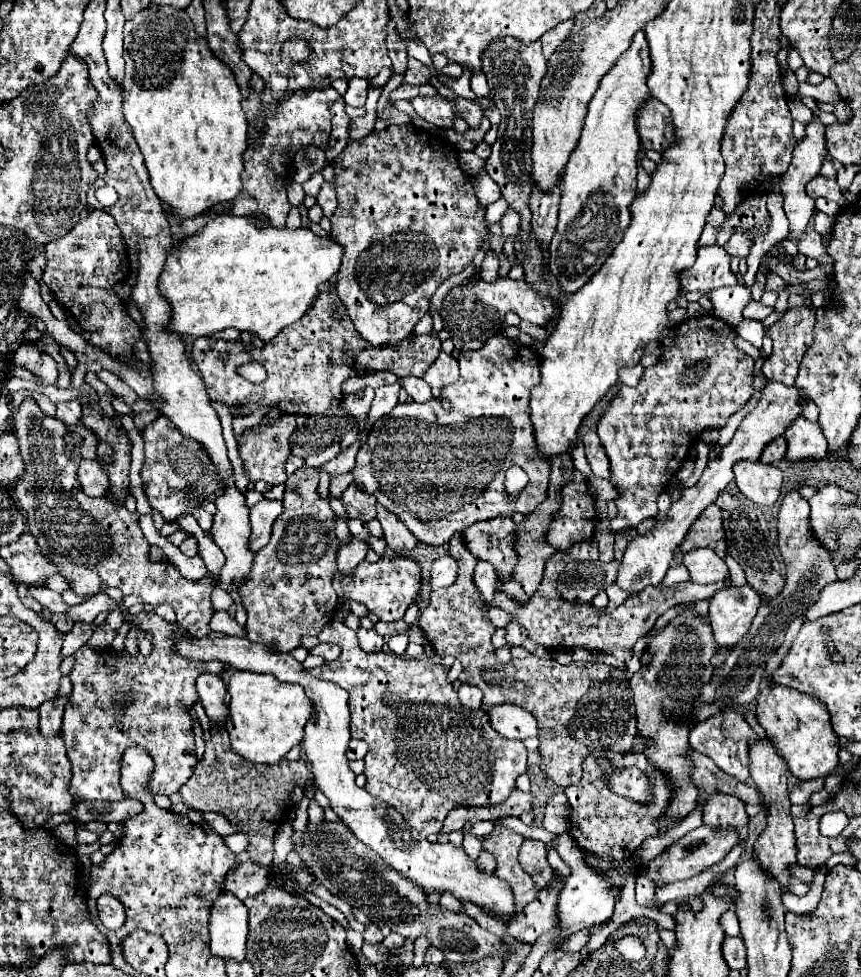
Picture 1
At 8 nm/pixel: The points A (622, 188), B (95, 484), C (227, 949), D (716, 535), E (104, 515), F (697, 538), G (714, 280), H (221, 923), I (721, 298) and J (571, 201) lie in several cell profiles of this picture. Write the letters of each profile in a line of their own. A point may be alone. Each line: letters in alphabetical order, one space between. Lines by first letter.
A J
B
C H
D F
E
G
I

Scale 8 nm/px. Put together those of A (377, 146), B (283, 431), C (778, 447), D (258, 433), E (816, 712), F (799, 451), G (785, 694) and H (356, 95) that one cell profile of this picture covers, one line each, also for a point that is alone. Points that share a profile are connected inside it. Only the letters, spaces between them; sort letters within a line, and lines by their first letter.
A
B D
C
E G
F
H

